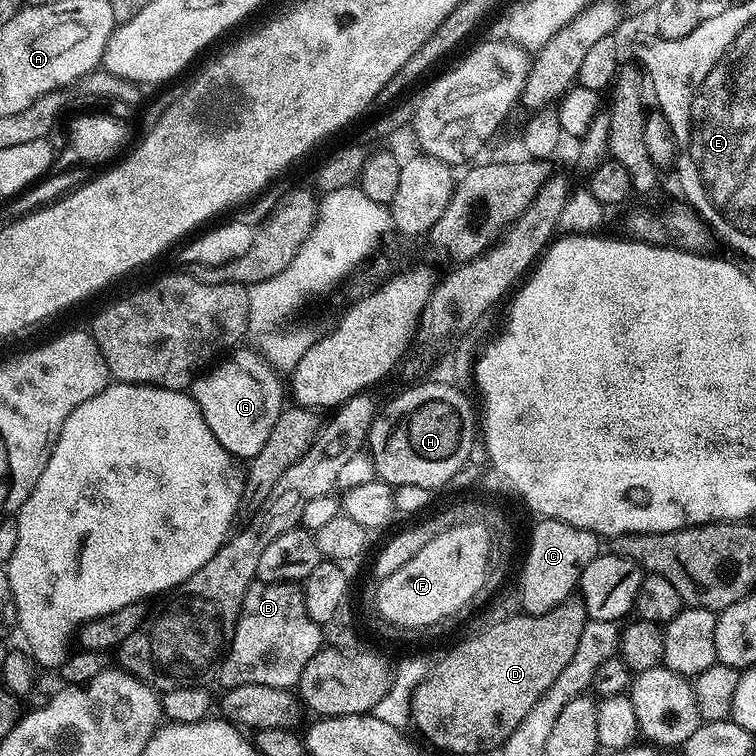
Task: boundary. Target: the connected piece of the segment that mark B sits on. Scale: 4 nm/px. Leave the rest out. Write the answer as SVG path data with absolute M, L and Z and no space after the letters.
M252 583L246 590L228 650L218 665L221 689L251 684L295 689L302 670L306 670L306 662L310 662L325 643L320 632L323 632L321 625L306 614L304 593L296 584Z

